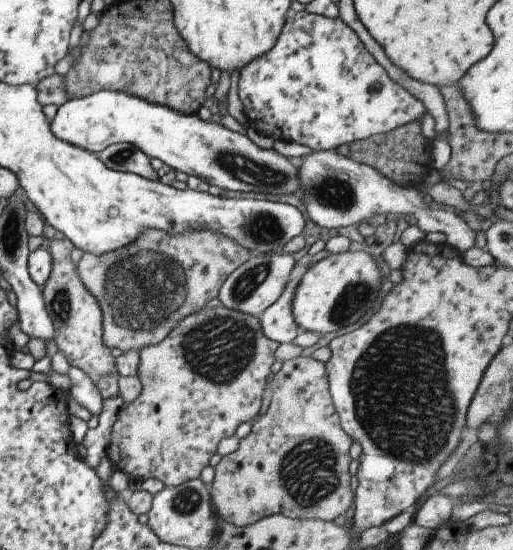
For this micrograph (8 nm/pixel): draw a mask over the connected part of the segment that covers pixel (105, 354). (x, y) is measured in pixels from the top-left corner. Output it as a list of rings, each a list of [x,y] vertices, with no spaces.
[[[68,239],[46,240],[45,249],[49,252],[52,270],[41,288],[42,300],[46,314],[50,316],[50,322],[55,325],[55,347],[63,354],[69,366],[74,366],[84,372],[92,382],[95,382],[96,390],[100,392],[102,400],[118,395],[117,380],[119,374],[114,366],[114,357],[110,350],[103,344],[101,310],[99,304],[88,289],[80,282],[76,267],[70,260],[70,252],[74,248]]]

